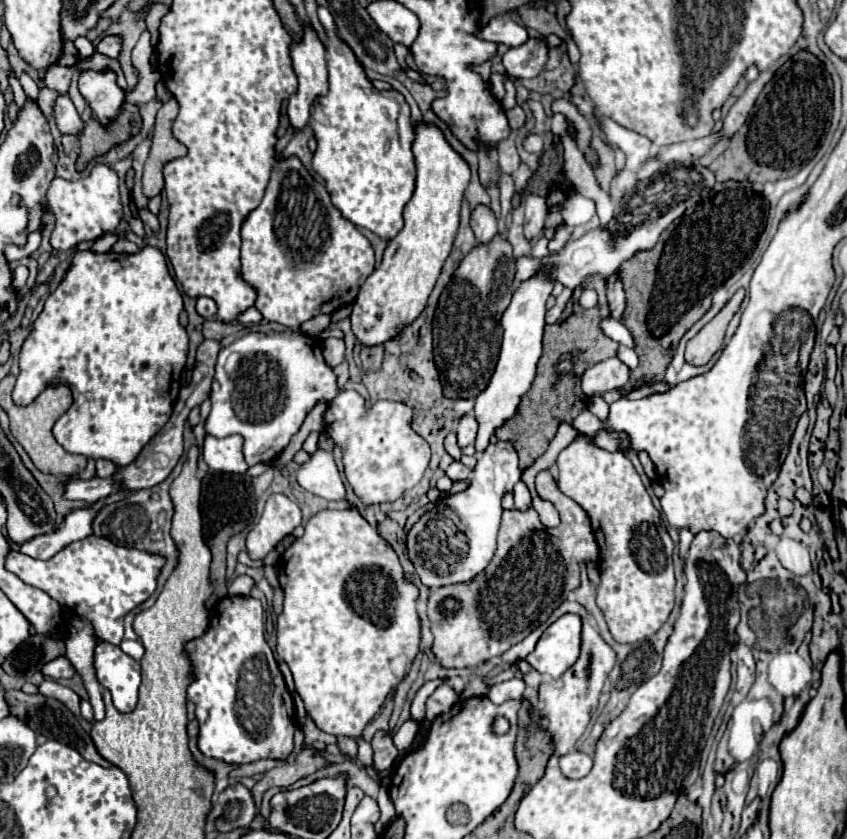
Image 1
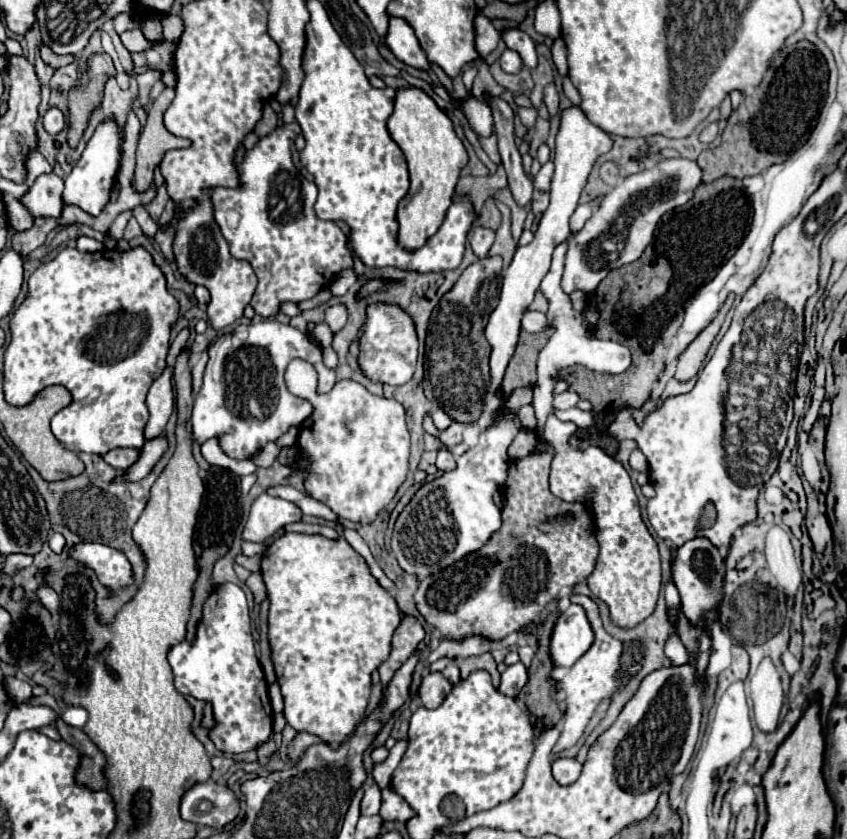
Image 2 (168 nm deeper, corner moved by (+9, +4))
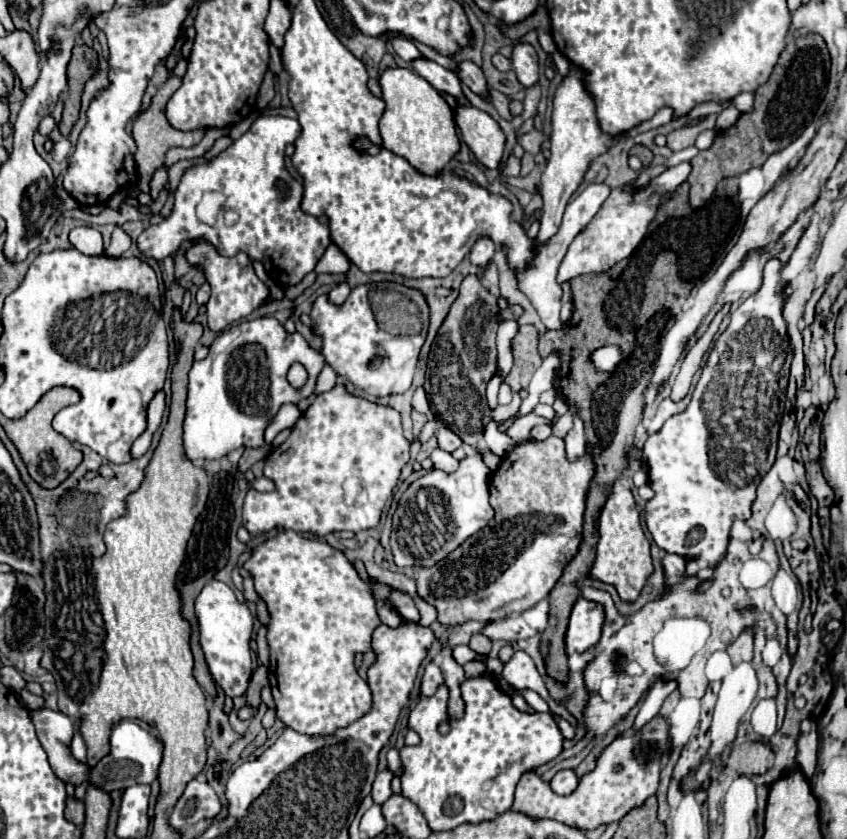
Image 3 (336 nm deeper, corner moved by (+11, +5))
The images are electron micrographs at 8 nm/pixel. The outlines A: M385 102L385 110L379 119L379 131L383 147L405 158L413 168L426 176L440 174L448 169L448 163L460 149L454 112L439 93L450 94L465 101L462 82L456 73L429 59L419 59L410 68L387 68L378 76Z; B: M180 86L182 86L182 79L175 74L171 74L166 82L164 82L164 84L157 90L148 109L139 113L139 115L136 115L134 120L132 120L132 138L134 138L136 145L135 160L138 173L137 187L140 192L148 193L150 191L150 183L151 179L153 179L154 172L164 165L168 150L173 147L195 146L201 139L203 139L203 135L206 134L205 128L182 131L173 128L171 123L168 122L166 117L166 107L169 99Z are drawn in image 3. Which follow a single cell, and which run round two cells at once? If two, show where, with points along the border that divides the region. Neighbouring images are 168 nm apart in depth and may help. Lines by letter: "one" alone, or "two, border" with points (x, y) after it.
A: two, border (411, 68), (419, 73), (438, 92)
B: one

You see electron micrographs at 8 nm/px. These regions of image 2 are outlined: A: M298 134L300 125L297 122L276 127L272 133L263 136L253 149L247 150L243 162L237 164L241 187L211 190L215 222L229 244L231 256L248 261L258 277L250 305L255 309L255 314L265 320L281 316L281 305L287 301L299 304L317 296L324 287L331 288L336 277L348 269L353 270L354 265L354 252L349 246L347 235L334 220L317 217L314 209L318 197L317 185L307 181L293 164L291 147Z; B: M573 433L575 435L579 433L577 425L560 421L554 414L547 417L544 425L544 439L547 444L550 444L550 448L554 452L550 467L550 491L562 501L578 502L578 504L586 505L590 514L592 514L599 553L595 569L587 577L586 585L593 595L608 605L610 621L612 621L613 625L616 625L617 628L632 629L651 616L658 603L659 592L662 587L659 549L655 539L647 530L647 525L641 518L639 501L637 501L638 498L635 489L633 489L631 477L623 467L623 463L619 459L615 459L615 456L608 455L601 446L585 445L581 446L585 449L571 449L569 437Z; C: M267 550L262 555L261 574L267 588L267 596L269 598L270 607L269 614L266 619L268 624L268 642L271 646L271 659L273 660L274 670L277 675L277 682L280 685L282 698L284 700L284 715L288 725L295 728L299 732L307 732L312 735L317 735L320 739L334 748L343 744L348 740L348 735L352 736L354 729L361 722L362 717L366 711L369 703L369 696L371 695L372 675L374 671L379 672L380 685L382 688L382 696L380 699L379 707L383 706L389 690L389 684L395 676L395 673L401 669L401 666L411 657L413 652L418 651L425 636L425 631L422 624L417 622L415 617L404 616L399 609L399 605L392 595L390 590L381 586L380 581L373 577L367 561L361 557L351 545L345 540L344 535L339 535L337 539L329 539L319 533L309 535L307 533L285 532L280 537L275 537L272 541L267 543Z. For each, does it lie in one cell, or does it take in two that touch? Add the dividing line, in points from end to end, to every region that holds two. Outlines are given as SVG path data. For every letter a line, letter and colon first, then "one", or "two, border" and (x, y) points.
A: one
B: one
C: two, border (402, 614), (400, 616), (400, 625), (391, 640), (390, 652), (378, 670)

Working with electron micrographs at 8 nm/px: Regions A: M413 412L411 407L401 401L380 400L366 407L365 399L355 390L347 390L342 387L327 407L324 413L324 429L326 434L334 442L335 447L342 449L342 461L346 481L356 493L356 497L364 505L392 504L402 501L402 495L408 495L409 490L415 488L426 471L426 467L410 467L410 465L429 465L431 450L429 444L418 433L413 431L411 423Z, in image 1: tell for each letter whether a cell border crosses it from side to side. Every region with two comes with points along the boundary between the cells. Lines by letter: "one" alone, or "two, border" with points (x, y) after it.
A: one

